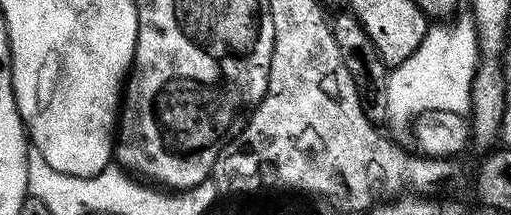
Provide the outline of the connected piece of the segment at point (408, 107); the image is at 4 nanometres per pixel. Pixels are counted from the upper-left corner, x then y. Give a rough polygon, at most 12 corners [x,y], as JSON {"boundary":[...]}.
{"boundary":[[475,24],[432,25],[387,75],[388,123],[466,115],[481,61]]}

